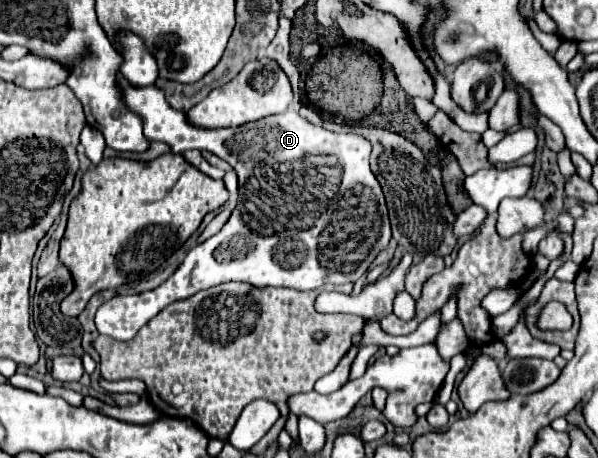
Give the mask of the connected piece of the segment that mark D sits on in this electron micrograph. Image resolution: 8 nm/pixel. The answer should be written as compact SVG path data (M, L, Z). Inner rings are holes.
M117 74L117 78L125 96L125 104L143 118L145 138L165 142L169 144L171 152L177 154L195 148L201 152L207 150L229 162L239 178L239 202L223 230L191 248L181 266L161 286L137 296L115 296L109 302L101 304L95 314L95 326L99 334L111 336L115 340L131 340L139 332L139 328L147 324L167 304L231 280L249 282L253 286L283 286L295 290L321 288L329 280L335 280L335 284L337 280L339 284L355 282L367 272L373 258L387 248L391 240L391 226L387 218L385 196L373 172L369 170L371 144L365 138L357 134L335 134L321 126L313 126L293 110L277 116L267 116L237 128L193 128L185 120L183 112L177 112L167 104L165 94L159 88L133 88L125 82L121 74Z

